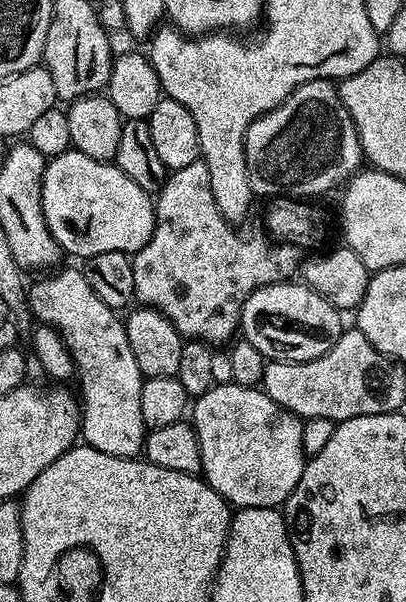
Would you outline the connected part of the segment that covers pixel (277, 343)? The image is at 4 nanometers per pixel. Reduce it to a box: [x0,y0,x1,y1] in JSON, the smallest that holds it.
[240,281,343,363]

